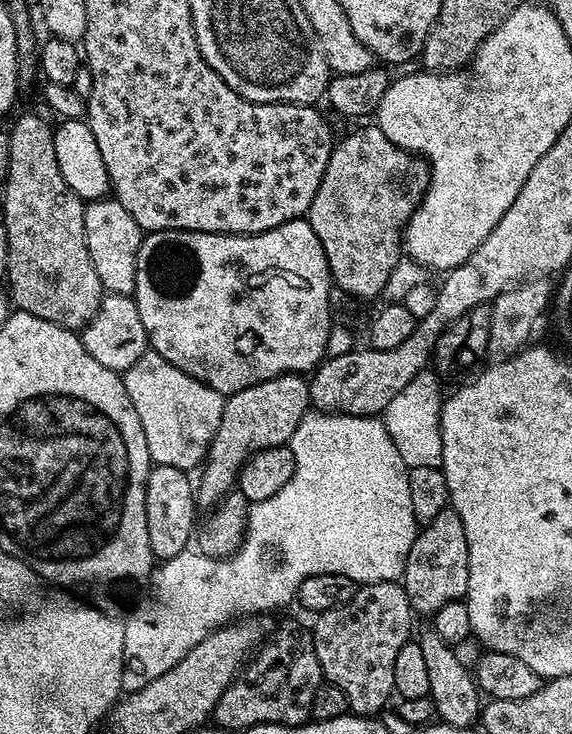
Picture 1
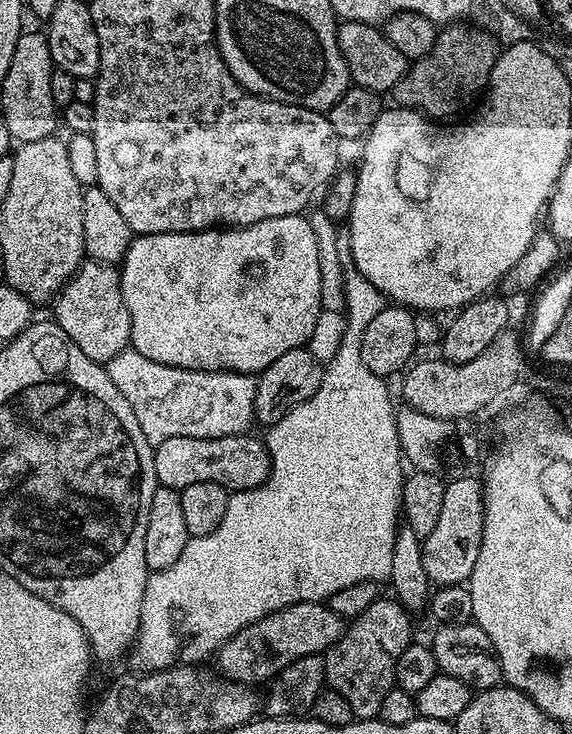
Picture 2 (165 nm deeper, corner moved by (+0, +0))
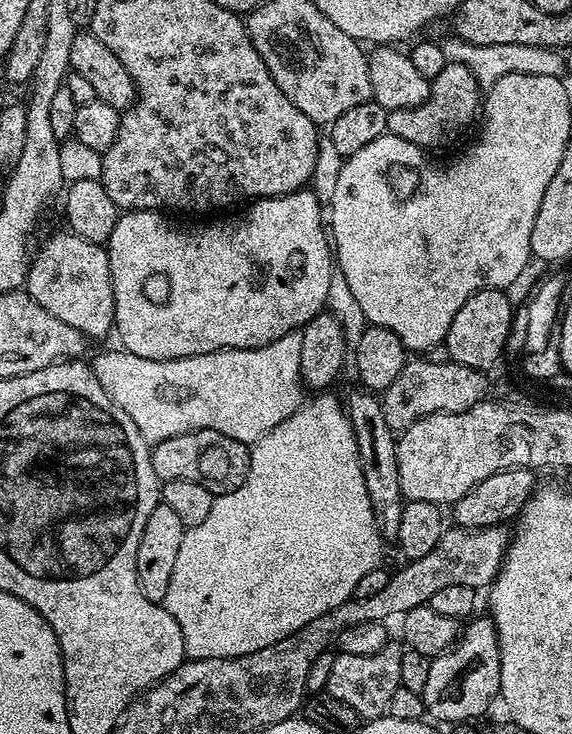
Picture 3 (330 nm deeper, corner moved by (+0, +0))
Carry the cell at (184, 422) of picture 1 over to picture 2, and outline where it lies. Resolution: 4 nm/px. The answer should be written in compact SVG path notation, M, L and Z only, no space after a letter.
M129 346L106 365L114 386L130 402L142 434L155 446L166 438L238 436L254 424L255 375L246 372L199 372L154 362Z

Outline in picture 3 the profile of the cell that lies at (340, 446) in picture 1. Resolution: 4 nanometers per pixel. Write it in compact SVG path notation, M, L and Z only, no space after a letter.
M316 394L300 408L290 414L274 430L251 445L250 471L246 482L238 486L238 490L227 492L225 496L215 497L210 506L210 514L199 526L187 529L182 538L182 547L178 550L178 562L174 562L174 574L170 574L170 587L166 590L166 598L162 601L164 608L178 622L178 630L182 630L182 642L187 659L205 660L206 658L234 658L254 654L258 650L266 650L266 646L274 646L274 642L282 642L290 634L302 630L314 618L322 618L334 606L342 606L353 599L358 582L365 574L370 574L381 563L380 547L382 541L376 528L374 510L370 510L370 494L366 494L366 478L362 478L362 462L356 445L356 435L348 413L344 411L341 397L332 394Z

